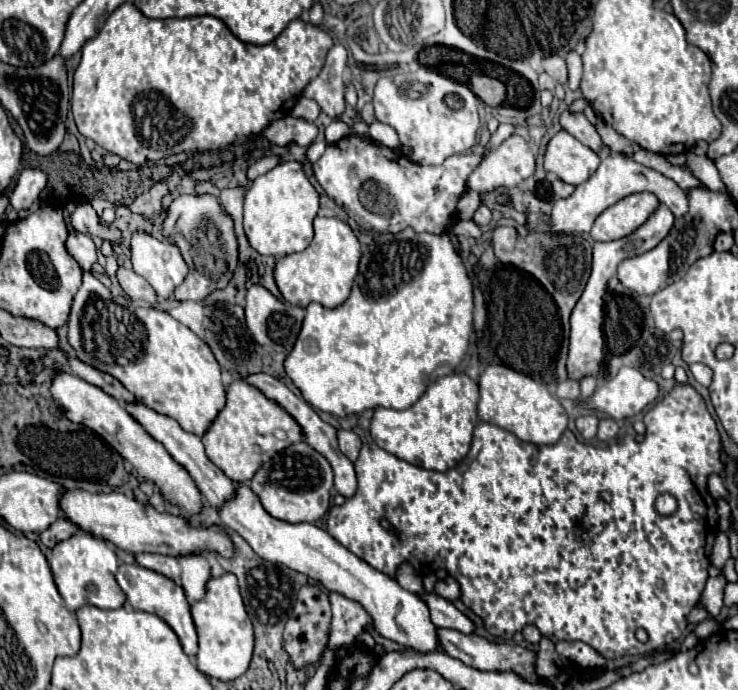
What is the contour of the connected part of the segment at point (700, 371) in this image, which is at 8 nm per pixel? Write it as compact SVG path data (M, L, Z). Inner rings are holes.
M690 364L690 372L696 378L696 382L700 382L702 386L710 386L712 370L706 364Z

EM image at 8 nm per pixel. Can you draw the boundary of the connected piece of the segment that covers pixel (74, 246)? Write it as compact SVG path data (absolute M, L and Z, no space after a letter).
M82 232L68 234L66 248L76 258L76 262L82 266L84 272L88 272L90 266L96 262L96 246L88 234L82 234Z

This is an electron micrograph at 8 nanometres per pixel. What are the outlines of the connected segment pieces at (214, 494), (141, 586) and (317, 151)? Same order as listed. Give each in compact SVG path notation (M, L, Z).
M142 402L126 404L126 410L146 428L146 432L148 432L152 438L156 438L156 440L170 452L170 456L172 456L178 464L182 464L182 466L190 472L190 476L194 478L194 482L196 482L198 488L202 490L204 500L206 500L214 510L220 510L230 498L234 498L238 486L236 486L220 468L216 468L216 466L206 458L206 454L204 454L204 444L202 444L202 440L200 440L196 434L190 434L190 432L182 430L182 428L178 426L178 422L174 422L172 418L168 418L168 416L164 416L164 414L158 414L158 412L154 412L154 410L150 410L150 408L144 406Z
M120 564L118 572L116 572L116 580L122 588L122 592L126 594L126 600L130 602L130 606L134 610L142 610L142 612L152 612L158 614L164 622L168 622L168 626L178 634L182 648L188 656L196 656L198 652L198 634L196 634L196 626L190 614L190 604L186 600L184 590L170 578L148 570L140 564Z
M318 140L318 142L312 142L310 146L308 146L308 150L306 150L306 158L308 158L308 162L316 162L320 156L322 156L322 152L326 150L326 142L324 140Z

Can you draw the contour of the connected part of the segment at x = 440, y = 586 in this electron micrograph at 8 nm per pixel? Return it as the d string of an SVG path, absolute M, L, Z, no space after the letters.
M448 576L446 580L440 580L440 582L436 584L434 592L436 592L438 596L450 600L450 602L454 602L454 600L460 598L460 586L458 586L458 582L456 582L454 578L450 578L450 576Z

